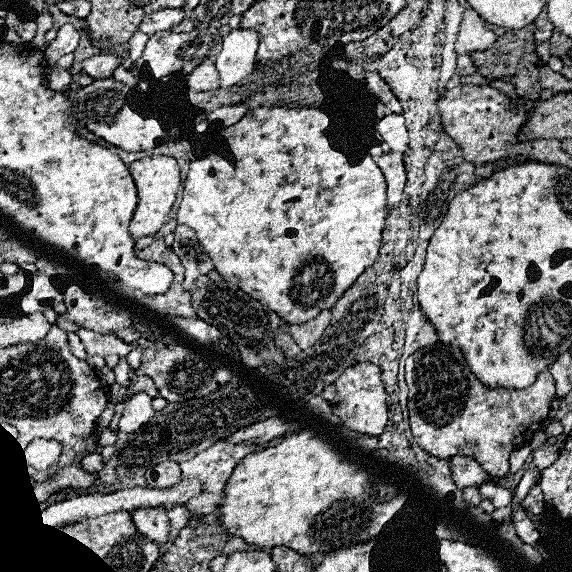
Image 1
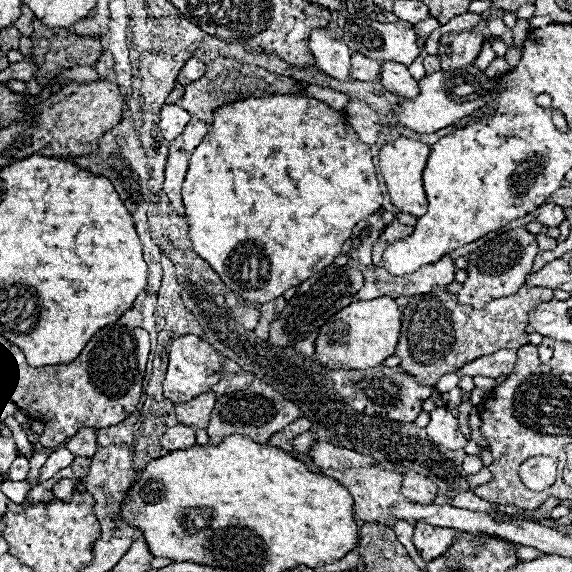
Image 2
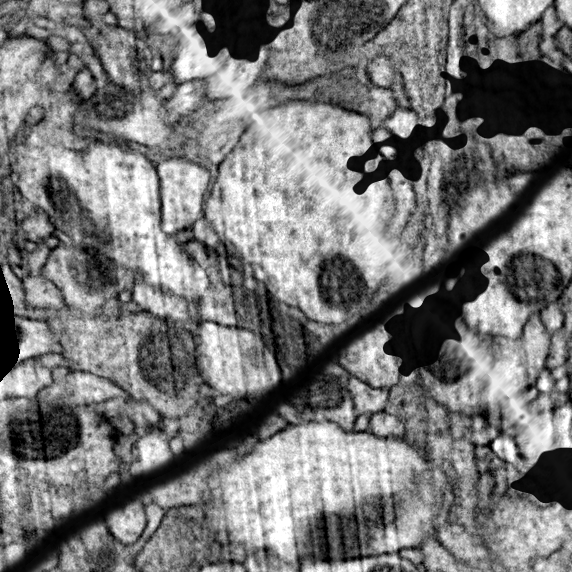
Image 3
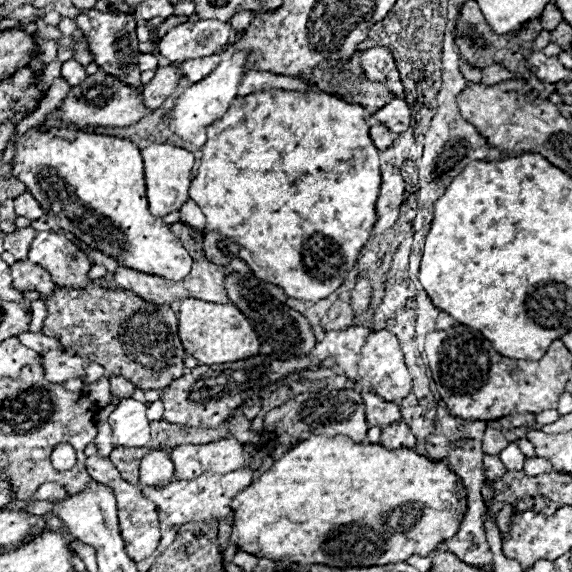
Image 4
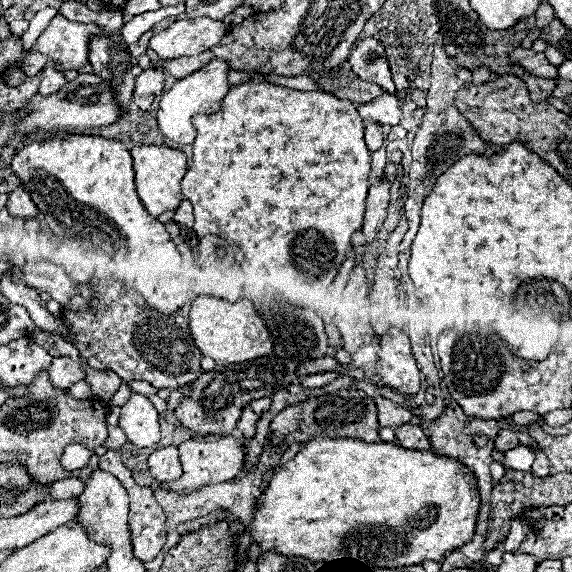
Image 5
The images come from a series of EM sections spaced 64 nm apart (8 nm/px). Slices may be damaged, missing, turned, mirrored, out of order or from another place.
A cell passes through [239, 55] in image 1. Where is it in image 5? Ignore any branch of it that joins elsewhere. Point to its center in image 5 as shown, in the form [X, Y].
[200, 93]

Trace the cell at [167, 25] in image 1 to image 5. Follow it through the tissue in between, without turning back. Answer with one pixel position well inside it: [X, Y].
[145, 4]

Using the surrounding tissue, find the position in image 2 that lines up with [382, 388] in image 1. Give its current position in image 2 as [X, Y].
[172, 361]

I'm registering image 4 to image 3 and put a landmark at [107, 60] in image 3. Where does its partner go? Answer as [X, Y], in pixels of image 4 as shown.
[95, 46]

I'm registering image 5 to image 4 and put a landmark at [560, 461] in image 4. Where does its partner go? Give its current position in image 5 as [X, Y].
[569, 463]

